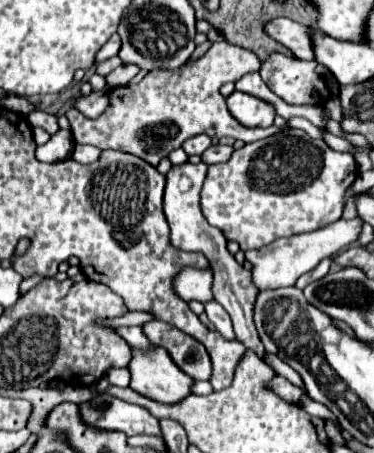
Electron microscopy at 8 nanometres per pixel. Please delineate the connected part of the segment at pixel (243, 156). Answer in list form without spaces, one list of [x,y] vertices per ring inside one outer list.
[[[288,128],[264,140],[244,144],[240,150],[232,152],[228,162],[212,164],[200,192],[202,214],[212,226],[220,228],[228,240],[236,240],[246,252],[252,248],[262,248],[276,238],[320,230],[336,222],[342,216],[342,196],[352,186],[356,176],[358,168],[352,154],[332,150],[324,140],[314,140],[304,130]]]

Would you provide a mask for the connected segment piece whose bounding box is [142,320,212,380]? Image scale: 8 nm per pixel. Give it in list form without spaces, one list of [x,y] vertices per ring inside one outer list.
[[[152,320],[142,328],[150,342],[166,348],[176,366],[182,372],[186,372],[192,380],[210,380],[212,362],[206,348],[198,340],[162,320]]]

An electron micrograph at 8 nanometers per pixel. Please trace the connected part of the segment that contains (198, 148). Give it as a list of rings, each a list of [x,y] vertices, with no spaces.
[[[198,134],[198,136],[188,138],[188,140],[182,144],[182,148],[184,148],[186,154],[202,154],[202,152],[210,146],[210,142],[212,142],[212,140],[210,140],[208,136]]]

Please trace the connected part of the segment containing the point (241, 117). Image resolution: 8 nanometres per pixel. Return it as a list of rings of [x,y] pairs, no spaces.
[[[234,92],[232,96],[226,98],[226,104],[228,104],[228,110],[230,114],[242,124],[242,126],[248,126],[248,128],[266,128],[272,124],[276,112],[274,108],[260,100],[260,98],[254,98],[250,94],[244,94],[244,92]]]

